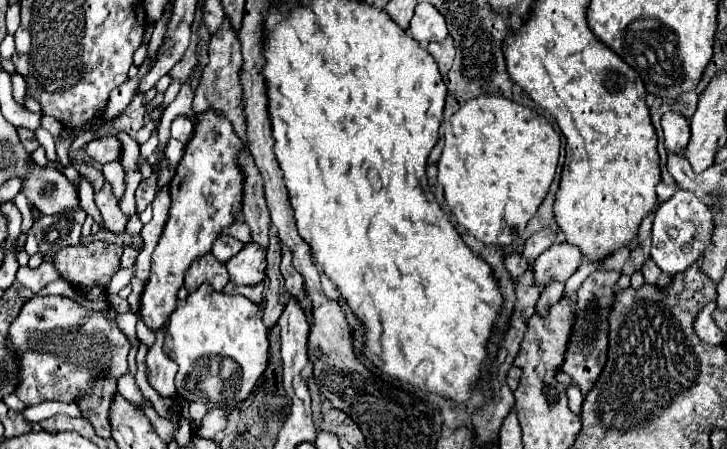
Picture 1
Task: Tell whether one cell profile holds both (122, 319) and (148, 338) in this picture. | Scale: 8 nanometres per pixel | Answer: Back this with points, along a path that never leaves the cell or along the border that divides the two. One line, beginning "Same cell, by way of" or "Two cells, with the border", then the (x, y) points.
Two cells, with the border (138, 342), (136, 325), (137, 320), (139, 318)

